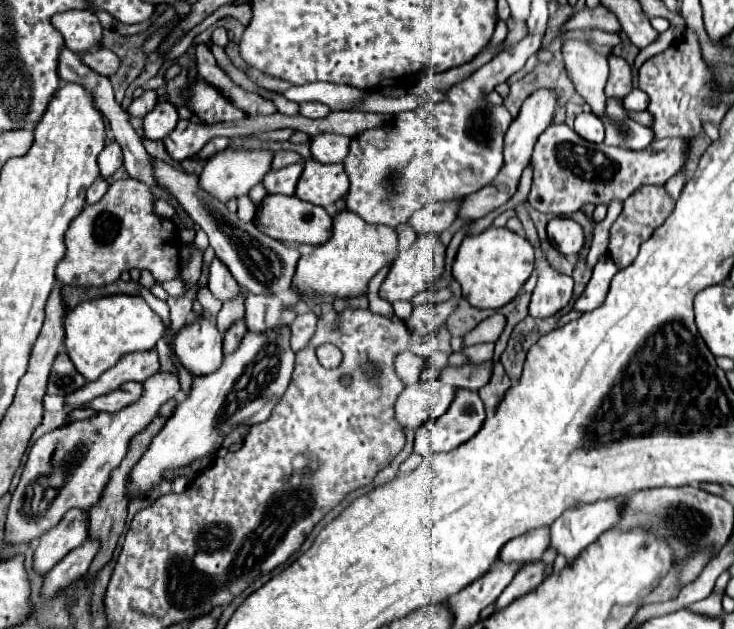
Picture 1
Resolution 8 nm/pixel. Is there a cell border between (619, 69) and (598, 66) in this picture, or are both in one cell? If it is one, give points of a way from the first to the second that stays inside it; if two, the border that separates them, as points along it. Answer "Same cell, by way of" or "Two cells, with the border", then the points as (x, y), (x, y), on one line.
Two cells, with the border (607, 56), (609, 61), (609, 77), (605, 86), (605, 94), (607, 98)

